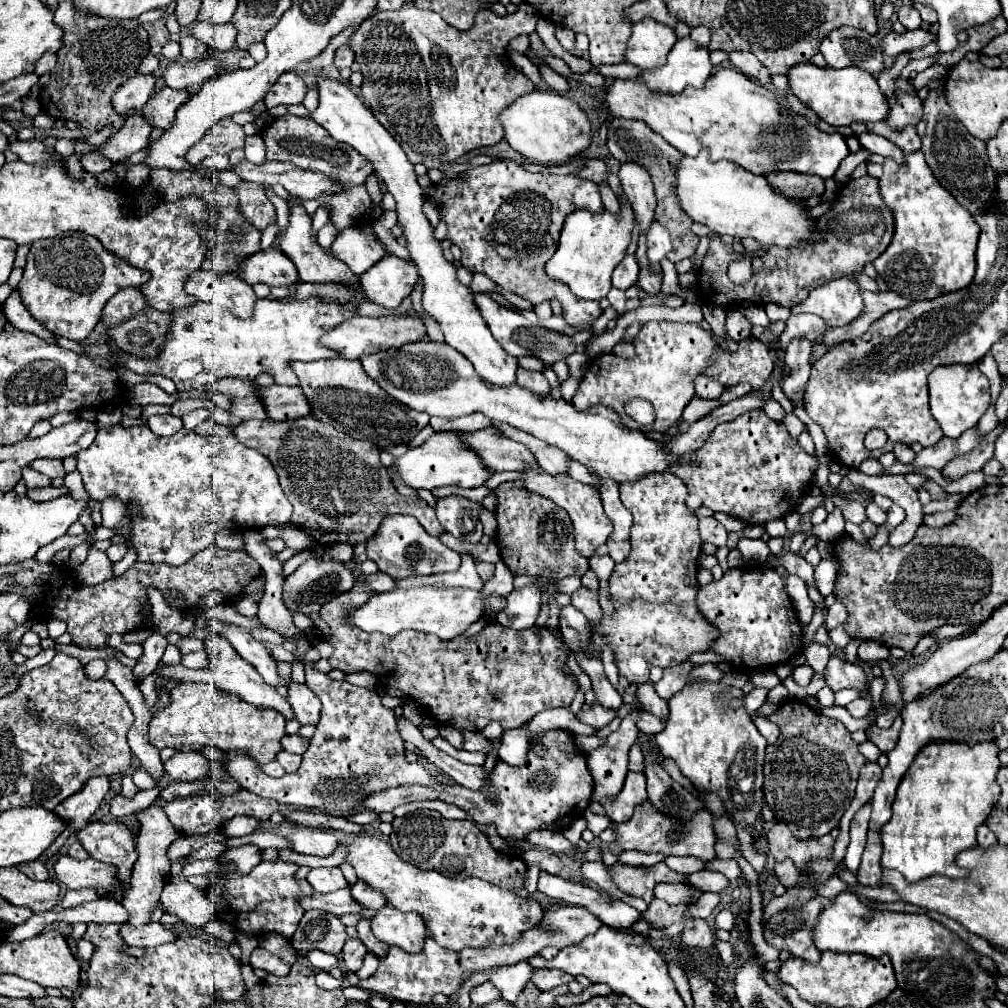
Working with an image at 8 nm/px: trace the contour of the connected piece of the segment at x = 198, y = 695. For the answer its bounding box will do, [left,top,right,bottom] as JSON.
[149,682,285,764]

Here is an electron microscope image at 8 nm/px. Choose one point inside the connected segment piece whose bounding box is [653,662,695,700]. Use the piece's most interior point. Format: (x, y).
(673, 680)

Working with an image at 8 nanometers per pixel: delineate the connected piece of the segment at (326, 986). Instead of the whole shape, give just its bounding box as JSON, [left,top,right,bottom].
[315,972,343,990]

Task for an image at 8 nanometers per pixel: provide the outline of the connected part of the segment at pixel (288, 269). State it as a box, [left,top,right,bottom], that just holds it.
[233,246,299,286]

